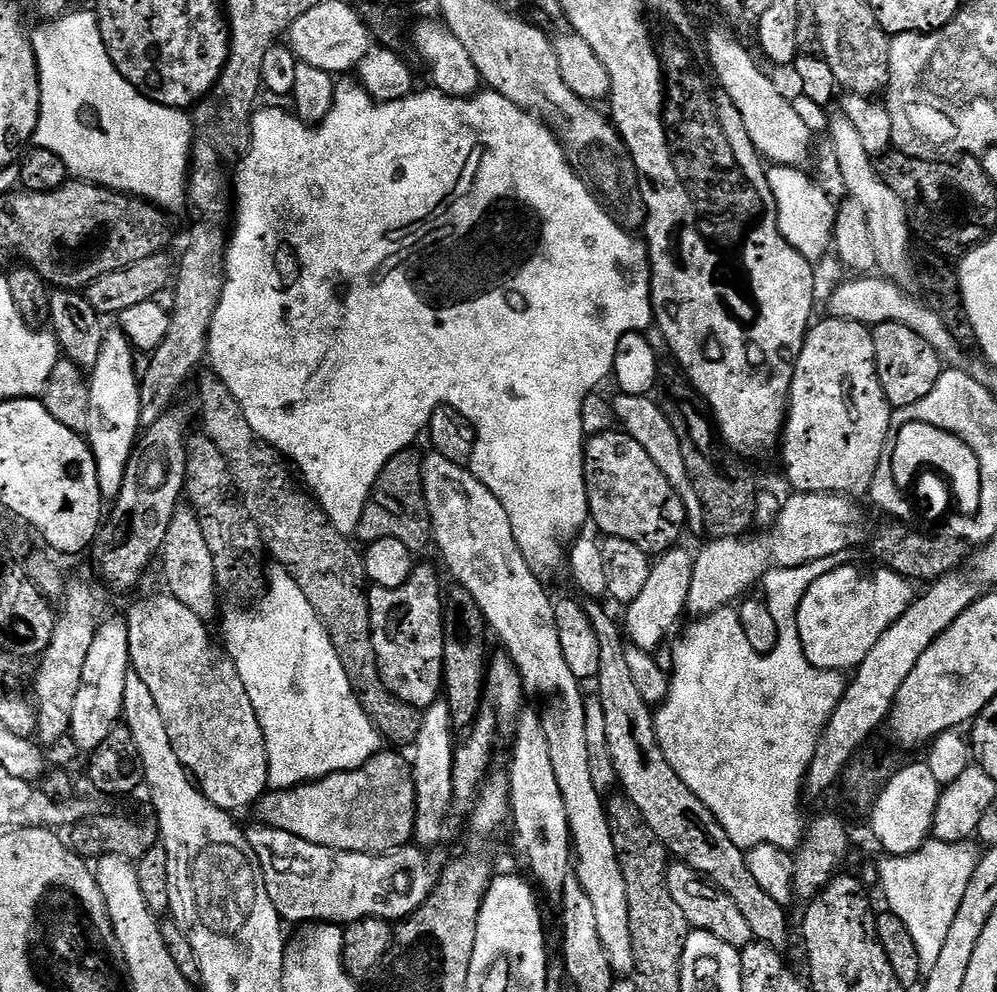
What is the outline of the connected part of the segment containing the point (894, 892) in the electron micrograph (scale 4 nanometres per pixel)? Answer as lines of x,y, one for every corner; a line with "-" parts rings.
935,838
924,841
914,854
905,856
881,855
880,870
876,863
868,860
861,864
857,879
867,891
879,884
887,902
887,909
905,923
914,937
918,947
920,971
923,975
930,972
938,962
947,932
958,914
959,903
966,894
966,886
970,882
970,874
974,874
978,852
971,848
971,843
961,842
947,844

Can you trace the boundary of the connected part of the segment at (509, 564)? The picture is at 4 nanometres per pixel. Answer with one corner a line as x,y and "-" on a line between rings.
432,450
424,456
422,466
422,482
426,506
432,519
432,535
434,548
440,551
448,572
453,576
459,587
470,590
474,594
474,602
482,610
484,620
489,629
504,643
503,651
516,663
525,689
529,693
541,692
545,696
542,719
546,730
546,743
550,745
550,763
554,766
554,774
558,777
558,790
562,790
562,802
566,804
566,814
572,831
572,851
574,853
574,874
594,906
594,915
598,925
598,934
602,938
602,946
606,946
606,958
610,958
613,973
632,974
636,970
634,958
634,942
630,934
630,910
626,898
626,882
622,878
622,870
618,862
618,854
614,850
612,826
608,822
608,809
605,797
594,786
590,779
590,753
586,751
586,693
582,689
582,681
574,678
562,655
562,641
558,639
556,625
556,605
553,597
548,597
541,577
526,562
518,542
514,542
514,530
508,521
506,510
502,510
502,502
486,490
483,479
472,473
471,467
450,462
450,458
442,458

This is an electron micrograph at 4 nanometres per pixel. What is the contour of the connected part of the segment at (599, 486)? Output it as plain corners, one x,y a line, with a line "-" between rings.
623,430
589,435
584,445
584,481
591,523
605,537
626,538
656,558
681,543
686,507
645,450

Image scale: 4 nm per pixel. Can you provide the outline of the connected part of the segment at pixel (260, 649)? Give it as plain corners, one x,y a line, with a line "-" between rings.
276,566
273,569
273,572
271,569
267,573
266,591
255,606
232,606
236,608
230,609
224,617
221,615
219,620
221,619
220,632
224,635
222,647
234,662
234,666
238,670
238,678
242,678
242,686
246,686
246,694
250,694
250,706
254,706
254,714
258,714
258,722
262,726
262,734
266,738
269,785
273,789
283,790
286,788
297,788
300,784
310,784
314,780
320,780
322,777
329,776
335,772
345,772
346,770
354,770
358,766
362,766
370,757
381,751
382,737
380,731
373,724
372,719
362,710
362,706
356,697
356,692
350,686
350,678
346,678
346,670
342,670
342,658
338,658
338,650
334,650
330,634
326,630
326,626
318,618
314,606
310,606
306,594
302,594
298,582
294,582
294,578
285,568

